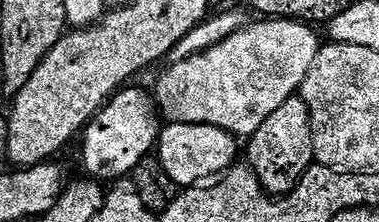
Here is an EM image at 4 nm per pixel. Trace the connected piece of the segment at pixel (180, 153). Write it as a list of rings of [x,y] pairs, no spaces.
[[[171,122],[158,135],[156,157],[179,188],[194,188],[207,180],[217,179],[239,161],[238,142],[235,135],[215,126]]]

